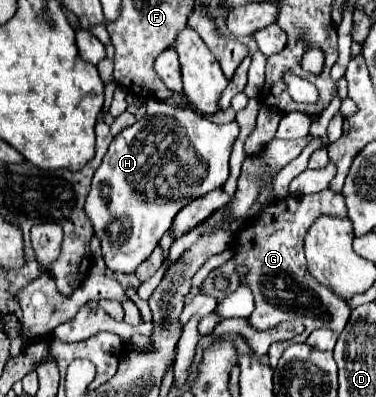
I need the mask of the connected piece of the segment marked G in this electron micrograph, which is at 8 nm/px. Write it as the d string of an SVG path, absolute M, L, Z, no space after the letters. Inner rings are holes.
M325 189L315 195L303 195L301 199L289 197L287 201L277 201L273 219L267 223L253 223L249 229L253 231L241 231L235 239L235 259L231 259L227 265L221 265L219 269L233 271L237 265L245 265L249 269L247 273L247 285L253 291L255 297L255 311L251 313L251 325L257 329L271 329L277 323L283 323L287 319L301 319L305 323L305 331L295 337L297 341L305 341L311 331L329 327L335 333L341 333L349 319L349 307L345 299L339 299L331 289L323 285L309 285L317 283L307 267L305 267L305 253L303 253L303 237L311 223L319 215L337 215L345 217L345 199L343 195L335 195L335 191ZM295 287L301 287L301 291L295 291ZM313 287L313 289L309 289Z

